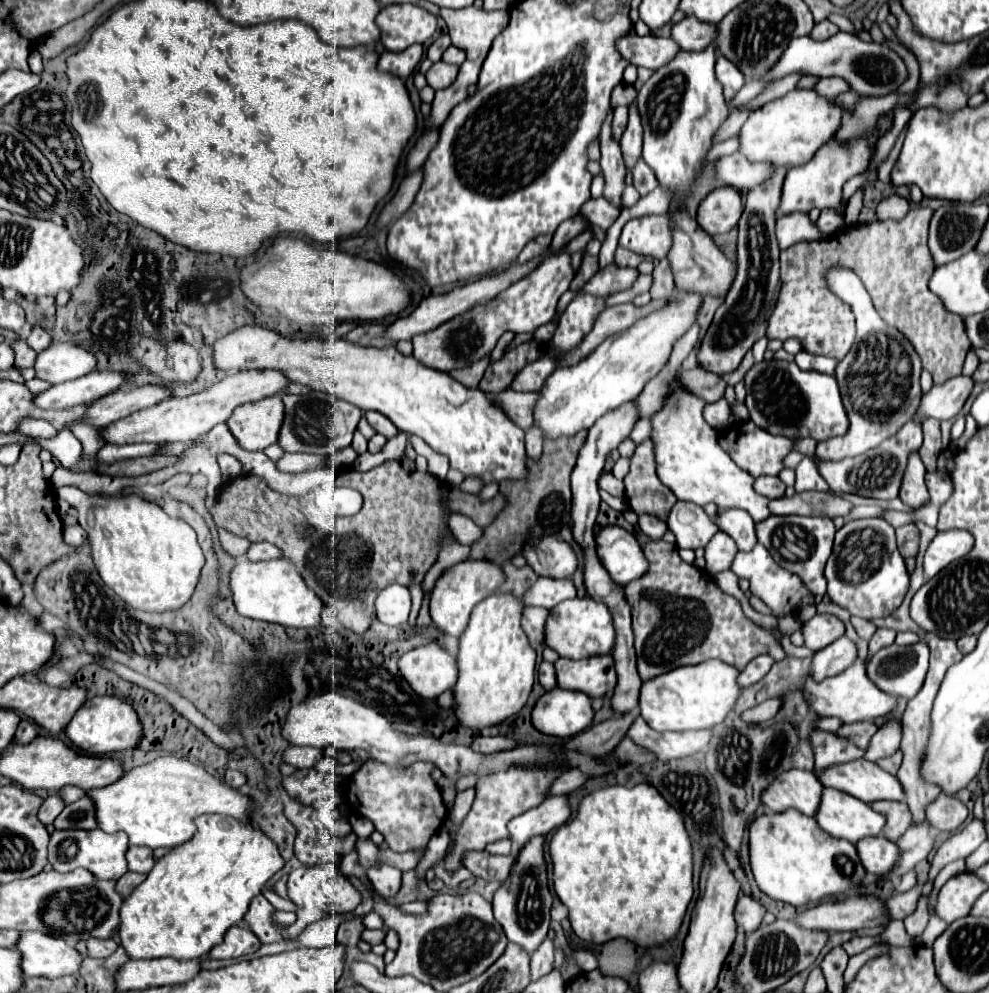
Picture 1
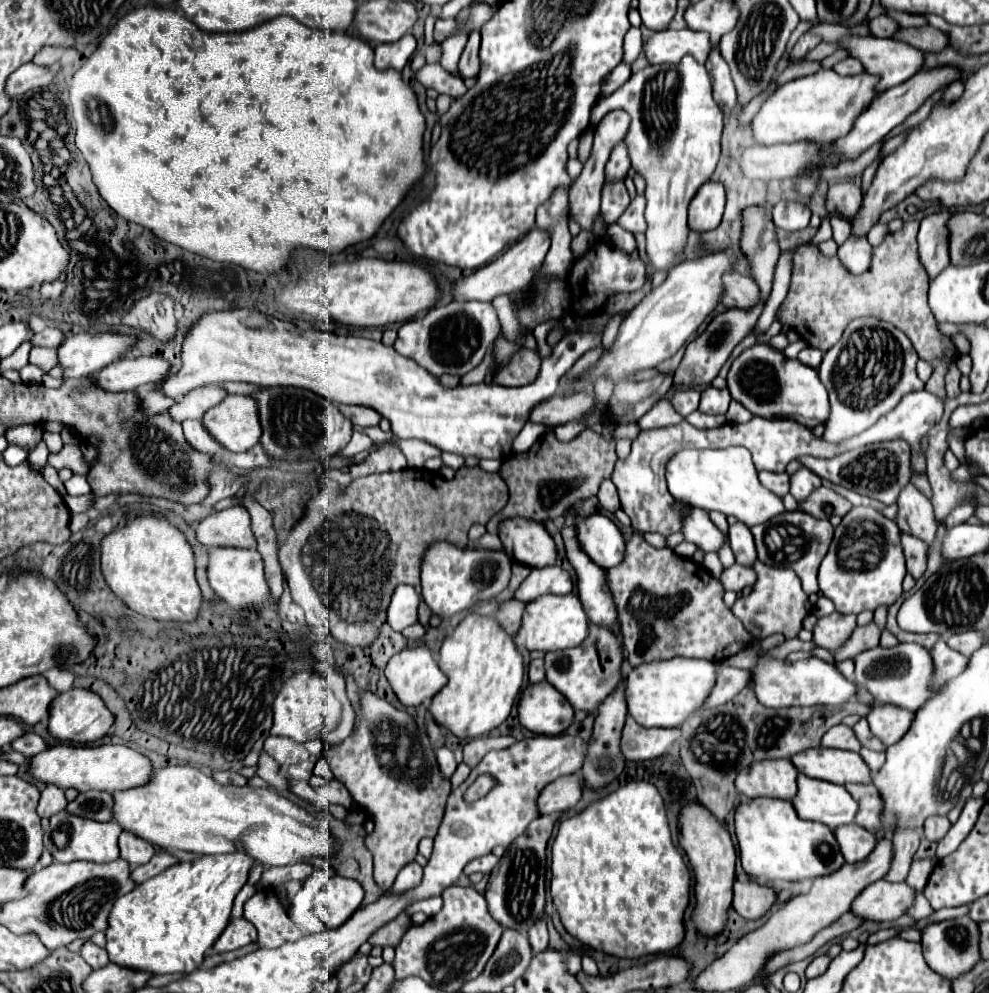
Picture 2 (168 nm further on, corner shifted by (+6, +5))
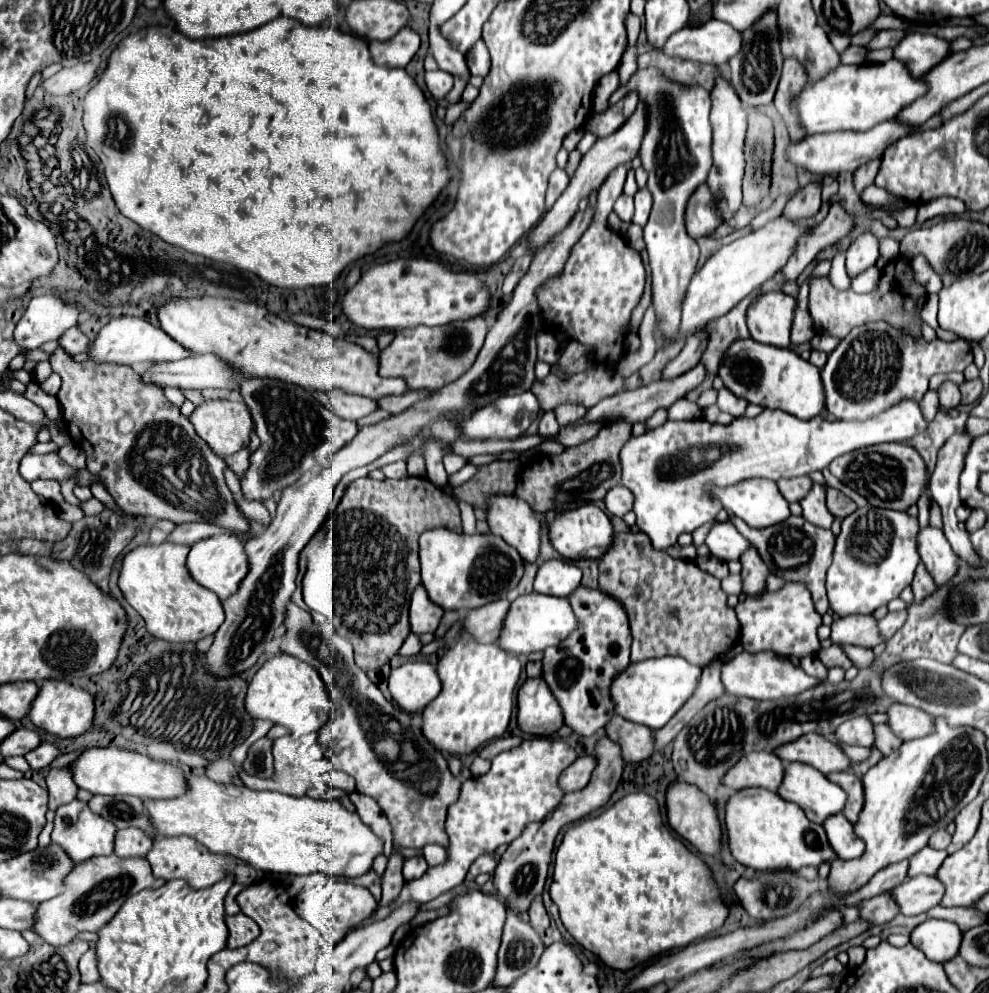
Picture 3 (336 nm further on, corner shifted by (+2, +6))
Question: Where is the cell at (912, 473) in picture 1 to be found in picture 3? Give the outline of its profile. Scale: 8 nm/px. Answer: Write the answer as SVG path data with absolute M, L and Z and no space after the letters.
M933 526L921 528L919 532L919 556L937 586L947 584L959 570L957 556L951 550L943 530Z

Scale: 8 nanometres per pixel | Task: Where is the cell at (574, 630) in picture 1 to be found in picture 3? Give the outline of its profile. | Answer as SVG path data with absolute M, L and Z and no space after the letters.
M531 592L531 594L519 596L511 604L511 608L507 612L507 620L503 622L503 632L499 634L497 642L505 652L511 652L513 656L531 654L531 652L541 652L549 646L563 642L575 628L577 628L577 618L575 618L567 598Z

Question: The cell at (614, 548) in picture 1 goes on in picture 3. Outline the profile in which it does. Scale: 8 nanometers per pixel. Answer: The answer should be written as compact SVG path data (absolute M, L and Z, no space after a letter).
M593 504L573 508L573 510L563 510L557 512L555 518L547 524L549 528L549 540L553 548L567 560L583 560L583 558L599 558L605 554L611 546L613 540L613 526L603 510L599 510Z

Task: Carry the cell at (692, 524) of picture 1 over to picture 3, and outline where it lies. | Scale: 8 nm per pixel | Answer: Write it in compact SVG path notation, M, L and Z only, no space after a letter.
M719 522L715 528L709 532L705 544L709 546L711 554L717 556L723 562L729 560L739 560L741 554L751 546L747 538L743 538L731 522Z

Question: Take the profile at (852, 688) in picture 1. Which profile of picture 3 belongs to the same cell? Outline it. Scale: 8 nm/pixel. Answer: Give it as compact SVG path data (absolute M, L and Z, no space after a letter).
M745 650L741 654L735 654L731 660L723 662L721 680L725 686L725 694L747 696L747 698L755 698L755 700L775 700L775 698L783 698L783 696L795 696L795 694L801 694L803 690L819 684L815 678L807 676L803 672L803 668L793 666L783 656L777 656L773 652L751 654Z

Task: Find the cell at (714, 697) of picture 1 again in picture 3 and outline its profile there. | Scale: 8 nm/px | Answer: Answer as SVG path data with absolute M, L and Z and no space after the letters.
M663 656L655 660L631 662L611 682L611 698L615 704L615 714L653 730L663 728L695 692L699 678L701 668L689 664L679 656Z

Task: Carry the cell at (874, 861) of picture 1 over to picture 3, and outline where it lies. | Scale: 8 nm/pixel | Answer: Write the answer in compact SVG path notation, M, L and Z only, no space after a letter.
M841 814L841 816L829 816L823 822L823 828L827 832L827 838L831 840L831 848L835 848L835 854L843 860L859 858L865 850L863 842L855 836L853 824Z

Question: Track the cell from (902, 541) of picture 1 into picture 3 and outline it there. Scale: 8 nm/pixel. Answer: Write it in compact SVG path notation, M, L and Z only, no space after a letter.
M919 564L917 566L917 570L915 570L915 580L913 580L913 584L911 584L911 588L913 588L913 594L915 594L915 604L919 604L919 602L923 602L927 596L931 596L933 592L935 592L935 582L933 582L933 578L929 576L929 572L923 568L923 564Z

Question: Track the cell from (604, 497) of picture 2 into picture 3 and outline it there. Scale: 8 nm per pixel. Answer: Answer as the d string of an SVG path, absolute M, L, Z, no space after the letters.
M617 486L607 492L603 502L613 516L625 516L633 508L633 494L625 486Z

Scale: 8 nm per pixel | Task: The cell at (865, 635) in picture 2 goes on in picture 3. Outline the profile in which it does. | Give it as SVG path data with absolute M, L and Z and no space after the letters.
M901 610L901 612L889 612L883 620L879 620L879 630L881 634L889 640L907 620L907 610Z

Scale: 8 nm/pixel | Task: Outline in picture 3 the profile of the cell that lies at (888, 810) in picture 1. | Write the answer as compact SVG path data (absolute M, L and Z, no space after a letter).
M831 772L831 776L827 776L827 778L835 784L839 784L847 792L847 804L843 808L843 814L851 824L855 824L859 818L859 812L863 808L863 784L861 784L861 780L853 772Z

